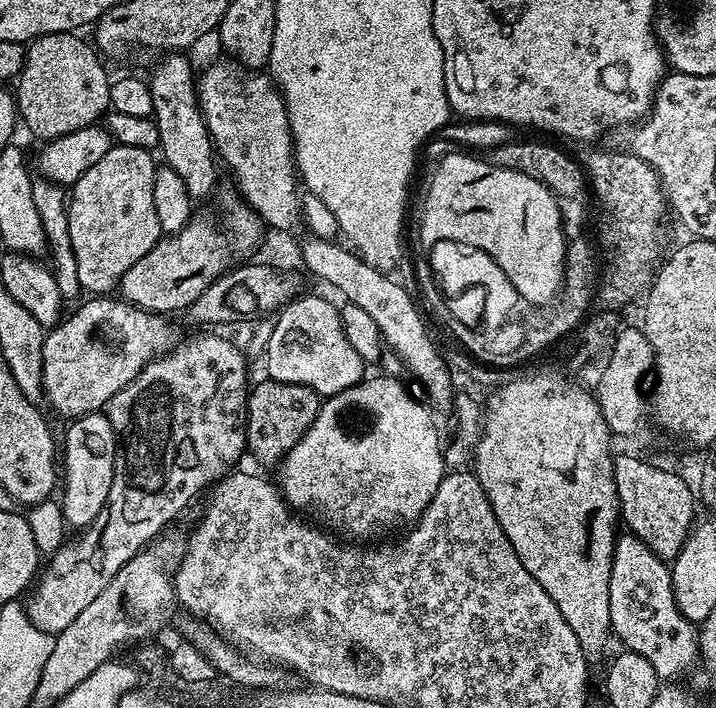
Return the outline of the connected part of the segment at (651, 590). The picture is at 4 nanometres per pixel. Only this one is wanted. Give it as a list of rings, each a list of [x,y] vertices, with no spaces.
[[[620,534],[616,537],[612,565],[610,566],[610,622],[612,636],[620,639],[625,649],[634,654],[642,654],[650,666],[660,675],[661,681],[676,682],[687,670],[688,664],[697,663],[700,651],[697,625],[678,610],[674,602],[674,586],[672,585],[671,567],[646,546],[646,542],[631,534]]]

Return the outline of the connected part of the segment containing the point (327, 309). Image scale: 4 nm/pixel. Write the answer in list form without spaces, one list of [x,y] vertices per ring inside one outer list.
[[[301,294],[280,309],[275,321],[274,334],[270,334],[268,351],[262,360],[268,367],[267,379],[310,386],[322,398],[337,396],[365,379],[365,362],[358,358],[342,331],[340,309],[335,303]]]

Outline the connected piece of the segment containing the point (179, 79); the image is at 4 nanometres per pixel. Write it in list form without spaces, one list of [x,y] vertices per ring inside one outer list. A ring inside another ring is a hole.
[[[168,54],[152,76],[147,77],[150,86],[150,98],[154,98],[152,116],[158,126],[160,146],[159,155],[164,155],[163,163],[172,168],[182,178],[186,190],[193,201],[200,202],[203,196],[208,196],[216,188],[216,164],[212,140],[208,136],[208,128],[204,125],[204,115],[200,113],[200,98],[198,95],[198,76],[192,73],[192,64],[184,54]]]

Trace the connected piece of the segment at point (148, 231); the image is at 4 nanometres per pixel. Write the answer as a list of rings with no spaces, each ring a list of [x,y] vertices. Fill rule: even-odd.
[[[116,144],[104,157],[98,158],[98,162],[94,162],[76,184],[71,185],[67,197],[70,242],[78,262],[78,282],[85,293],[115,293],[130,266],[134,266],[138,258],[150,254],[152,247],[162,239],[158,213],[154,211],[154,174],[158,164],[152,161],[152,156],[147,148]]]

